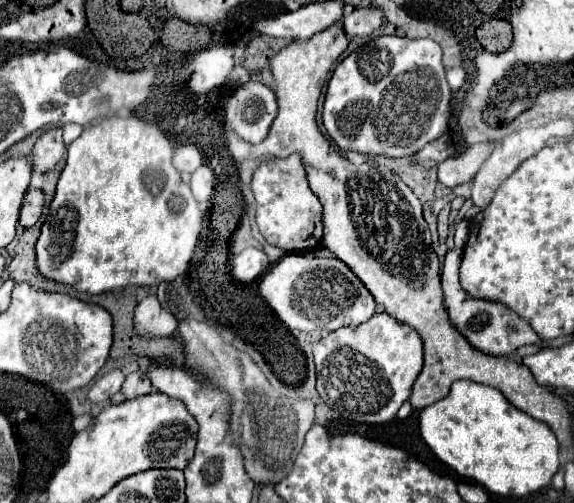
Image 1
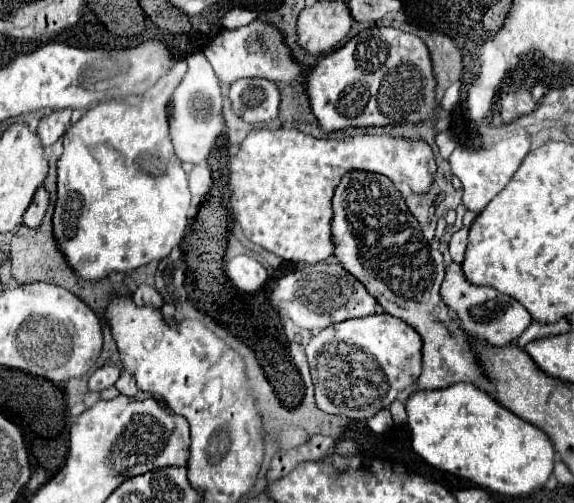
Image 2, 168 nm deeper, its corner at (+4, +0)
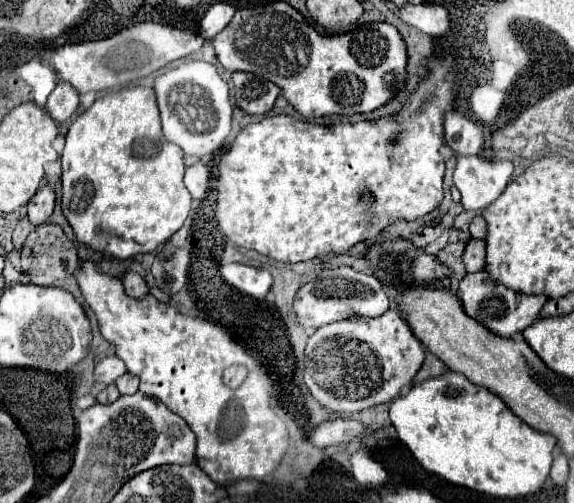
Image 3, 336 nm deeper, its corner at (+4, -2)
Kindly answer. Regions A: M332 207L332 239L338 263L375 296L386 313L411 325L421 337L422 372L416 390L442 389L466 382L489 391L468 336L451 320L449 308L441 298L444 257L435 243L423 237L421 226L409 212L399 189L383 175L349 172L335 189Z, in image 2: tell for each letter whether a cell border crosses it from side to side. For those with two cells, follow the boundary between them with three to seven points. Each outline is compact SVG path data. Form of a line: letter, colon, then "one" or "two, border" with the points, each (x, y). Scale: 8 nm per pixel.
A: one

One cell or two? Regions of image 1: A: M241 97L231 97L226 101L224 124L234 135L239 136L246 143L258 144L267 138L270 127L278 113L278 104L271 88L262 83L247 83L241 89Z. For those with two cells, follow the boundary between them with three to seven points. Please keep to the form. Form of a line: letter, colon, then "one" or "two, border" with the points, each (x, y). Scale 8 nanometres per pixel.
A: one

